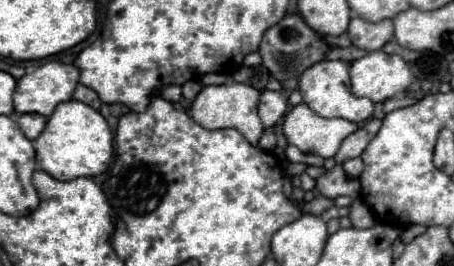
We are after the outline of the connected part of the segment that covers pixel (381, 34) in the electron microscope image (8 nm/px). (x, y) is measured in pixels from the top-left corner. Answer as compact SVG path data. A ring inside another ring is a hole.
M351 19L347 35L351 43L365 51L377 51L393 37L393 25L391 19L383 19L379 23L369 23L365 19Z

